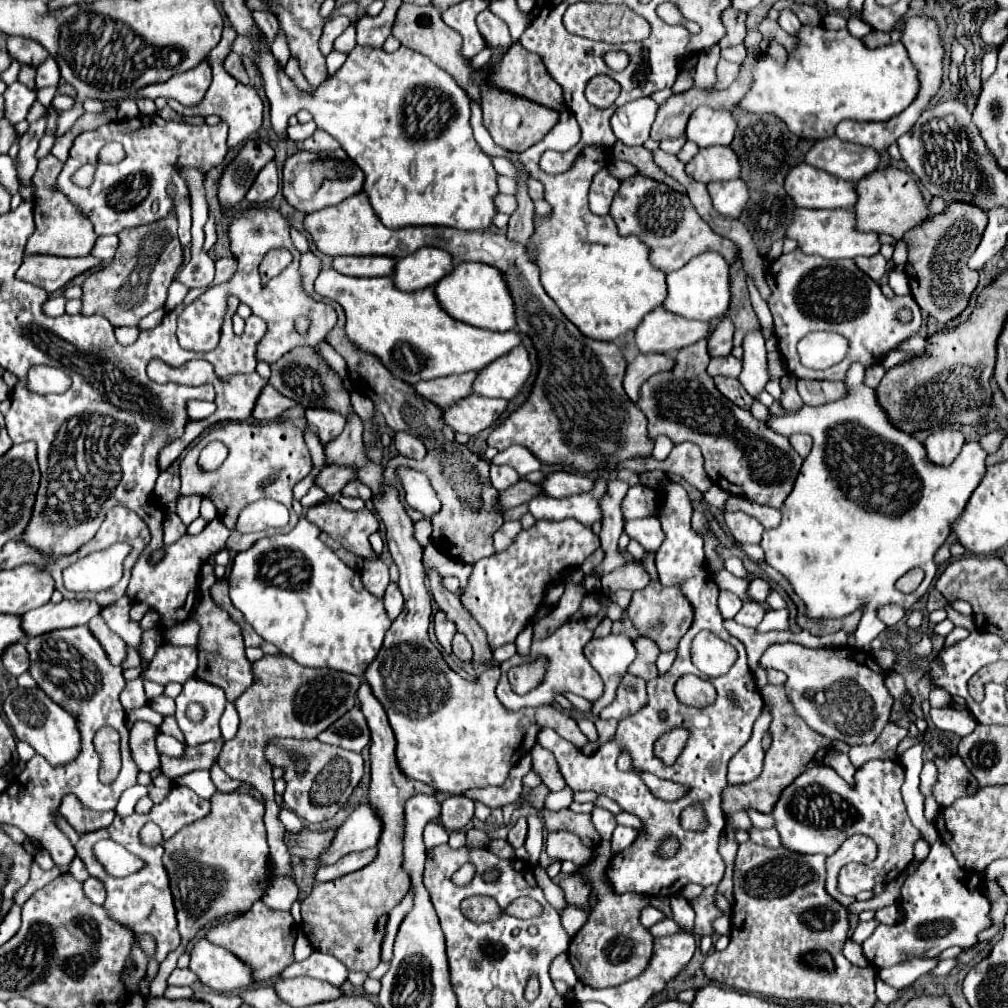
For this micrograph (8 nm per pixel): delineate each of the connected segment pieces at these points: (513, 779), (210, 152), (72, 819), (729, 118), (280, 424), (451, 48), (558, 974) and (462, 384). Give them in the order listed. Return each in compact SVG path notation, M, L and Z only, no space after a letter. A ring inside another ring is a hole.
M524 755L512 767L512 771L510 771L504 785L500 785L500 787L484 787L484 789L468 789L464 795L468 799L484 803L490 809L516 803L520 799L520 793L522 793L522 777L530 771L530 767L532 767L532 757Z
M150 115L144 119L146 123L140 129L130 127L128 123L108 123L94 131L80 133L70 149L70 157L64 163L62 177L58 177L58 189L66 193L76 205L80 205L80 211L84 211L90 221L94 223L94 229L98 235L112 235L120 233L130 227L148 225L154 221L160 221L168 217L170 213L176 215L180 229L178 237L182 245L190 243L190 199L188 199L188 183L184 183L184 177L180 175L180 167L196 167L204 175L218 167L226 157L226 133L228 125L222 121L214 127L210 125L186 125L186 123L174 123L164 121L160 115ZM108 141L120 141L124 145L126 157L118 165L106 165L100 163L98 153ZM82 165L94 165L94 181L90 187L78 187L72 183L72 175ZM130 171L134 171L134 179L124 179ZM176 183L176 199L170 199L166 195L166 185Z
M66 795L62 799L60 811L68 819L68 823L76 829L78 835L84 835L84 833L90 833L90 831L98 831L98 829L108 827L112 823L114 815L116 815L114 811L106 811L106 813L88 811L88 809L84 809L80 805L80 801L74 795Z
M698 107L686 129L686 137L698 143L698 147L730 145L736 133L736 119L730 111L718 111L712 107Z
M230 421L226 425L212 429L186 453L186 457L180 463L180 493L182 495L196 493L196 495L212 499L218 507L218 515L222 517L222 521L232 533L226 547L232 553L240 553L258 541L256 535L242 537L242 533L236 531L236 521L240 511L248 503L254 503L258 499L280 501L290 511L290 521L282 529L284 533L288 533L298 523L298 515L292 509L292 489L310 471L312 471L310 451L302 439L302 429L298 429L294 423L290 421L268 421L268 423ZM208 441L222 441L228 447L228 459L224 461L220 469L212 473L198 473L198 455L200 455L200 449L204 449Z
M402 3L400 9L398 9L398 15L396 15L396 21L394 21L394 27L392 27L392 35L408 49L414 49L418 53L424 53L426 57L430 57L438 67L446 69L454 79L456 83L460 83L462 89L466 89L470 93L470 97L480 105L480 87L474 85L472 81L472 67L468 67L468 59L464 59L460 55L460 47L462 47L462 39L460 39L460 33L452 31L450 27L446 27L446 23L442 21L442 15L432 7L418 7L418 5L412 5L412 3Z
M566 953L558 955L558 957L550 963L550 977L552 977L552 979L564 979L570 987L574 987L574 985L578 983L578 979L576 979L570 963L568 963Z
M470 371L470 373L462 373L462 375L448 375L448 377L440 377L440 379L420 381L414 385L414 389L422 397L436 403L438 407L446 407L446 405L452 405L474 393L472 383L474 383L476 375L478 375L476 371Z

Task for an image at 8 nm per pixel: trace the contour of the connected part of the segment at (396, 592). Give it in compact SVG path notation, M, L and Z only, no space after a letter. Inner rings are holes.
M390 583L390 587L386 589L386 595L384 595L384 607L386 607L386 611L388 611L388 617L394 621L398 615L400 615L400 611L402 611L402 593L400 593L400 589L398 589L398 585L396 583Z

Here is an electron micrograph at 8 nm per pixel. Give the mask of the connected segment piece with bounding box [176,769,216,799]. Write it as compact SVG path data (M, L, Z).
M192 771L180 779L176 779L178 785L186 785L190 787L198 797L204 797L204 799L210 799L214 793L216 793L216 787L210 779L210 771Z

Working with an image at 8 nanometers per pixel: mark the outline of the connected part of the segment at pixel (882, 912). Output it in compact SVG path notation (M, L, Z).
M898 903L888 905L888 907L882 907L882 909L876 911L876 919L880 923L884 923L884 925L896 925L900 921L900 917L902 917L902 909L900 909Z

